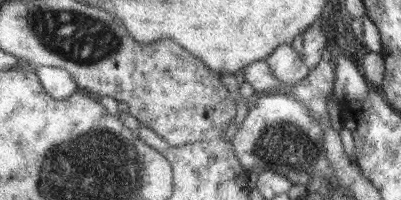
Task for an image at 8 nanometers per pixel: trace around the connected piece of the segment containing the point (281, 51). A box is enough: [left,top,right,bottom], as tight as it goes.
[265,45,311,85]

